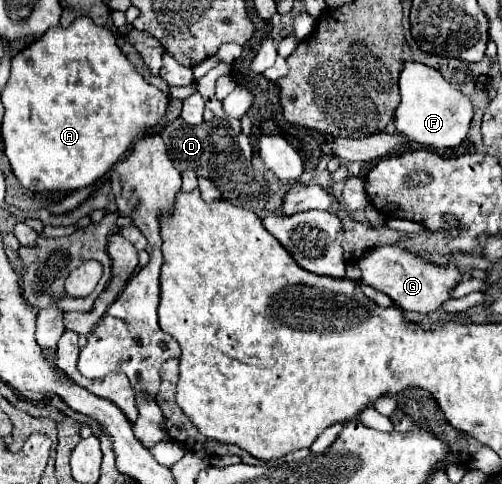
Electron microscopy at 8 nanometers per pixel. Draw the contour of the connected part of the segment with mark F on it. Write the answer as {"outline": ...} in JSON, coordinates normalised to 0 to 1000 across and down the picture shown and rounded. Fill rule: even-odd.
{"outline":[[[811,128],[795,161],[799,215],[787,227],[787,260],[819,293],[855,306],[906,306],[914,302],[938,260],[942,215],[938,207],[906,186],[867,140],[835,128]]]}

